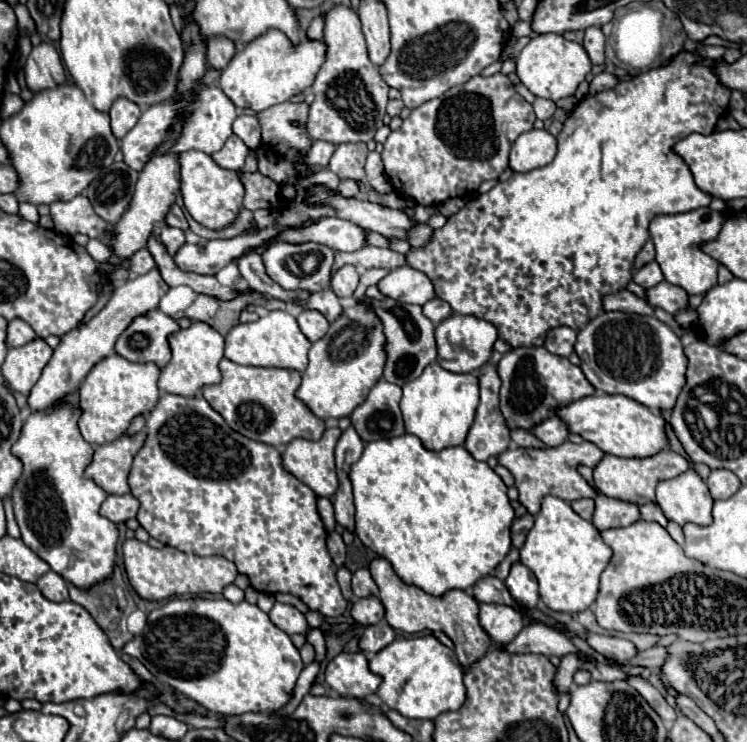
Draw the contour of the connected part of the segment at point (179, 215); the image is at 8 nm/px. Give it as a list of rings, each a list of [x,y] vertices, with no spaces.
[[[175,204],[173,208],[171,208],[171,212],[167,214],[167,218],[165,218],[165,222],[169,224],[169,226],[175,226],[175,228],[179,228],[179,230],[183,230],[183,232],[187,232],[189,230],[189,224],[187,224],[187,218],[185,218],[185,214],[183,214],[183,210]]]

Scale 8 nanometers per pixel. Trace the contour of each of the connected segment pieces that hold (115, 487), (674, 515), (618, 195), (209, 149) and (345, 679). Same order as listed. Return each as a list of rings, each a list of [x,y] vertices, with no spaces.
[[[145,428],[133,436],[121,436],[115,442],[95,448],[93,462],[85,470],[109,494],[129,494],[129,472],[135,454],[143,448],[147,438]]]
[[[693,468],[673,480],[661,482],[657,486],[657,504],[665,518],[679,526],[689,522],[709,526],[713,522],[713,498],[709,496],[707,484],[695,474]]]
[[[681,50],[675,58],[671,58],[671,62],[667,66],[653,68],[631,80],[619,82],[611,90],[603,90],[595,96],[587,96],[585,100],[579,102],[577,108],[573,108],[569,112],[569,118],[563,122],[563,130],[557,136],[557,156],[551,164],[531,170],[527,174],[513,174],[507,182],[497,182],[495,188],[481,194],[477,200],[467,202],[465,208],[459,210],[457,214],[453,214],[441,230],[435,230],[433,240],[425,248],[411,250],[411,254],[407,254],[407,264],[415,270],[421,270],[423,274],[427,274],[433,280],[437,298],[449,302],[455,314],[471,314],[471,316],[491,322],[499,330],[499,338],[507,340],[515,348],[541,346],[545,340],[545,332],[549,328],[557,328],[557,326],[571,326],[575,330],[583,328],[589,320],[593,320],[595,316],[601,314],[601,296],[605,296],[609,292],[619,292],[621,288],[625,288],[631,282],[633,260],[635,260],[637,252],[643,248],[643,244],[649,236],[647,234],[649,222],[655,216],[691,212],[695,208],[709,206],[709,202],[713,200],[713,196],[709,196],[707,192],[697,188],[693,174],[689,172],[689,166],[685,164],[685,160],[681,160],[681,156],[677,156],[673,146],[679,140],[687,138],[689,134],[703,134],[703,136],[711,134],[717,126],[717,120],[723,114],[727,114],[729,98],[731,98],[731,90],[719,80],[719,74],[713,68],[701,64],[699,52],[687,52],[687,50]]]
[[[201,84],[197,88],[197,98],[191,104],[189,110],[191,110],[191,114],[189,114],[185,126],[183,126],[183,134],[181,134],[179,142],[175,144],[175,152],[181,154],[181,152],[187,152],[187,150],[201,150],[205,154],[213,154],[213,152],[221,150],[225,140],[233,134],[231,132],[231,124],[237,118],[235,104],[223,94],[221,88]]]
[[[341,652],[327,664],[325,682],[335,694],[361,700],[377,692],[381,676],[369,670],[367,658],[361,652]]]

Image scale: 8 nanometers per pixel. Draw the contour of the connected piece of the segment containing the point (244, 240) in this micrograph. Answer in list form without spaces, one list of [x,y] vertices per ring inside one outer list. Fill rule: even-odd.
[[[273,224],[273,226],[261,228],[257,234],[235,236],[229,240],[209,240],[205,248],[201,248],[199,244],[183,244],[173,260],[185,272],[217,274],[221,268],[235,262],[245,248],[275,240],[283,230],[289,230],[289,228],[301,228],[301,226]]]

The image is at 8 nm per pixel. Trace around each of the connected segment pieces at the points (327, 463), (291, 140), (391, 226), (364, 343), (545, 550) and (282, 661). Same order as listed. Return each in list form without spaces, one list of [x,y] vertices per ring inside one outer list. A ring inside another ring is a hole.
[[[331,426],[317,442],[305,438],[289,442],[283,452],[285,470],[307,484],[317,496],[333,496],[339,486],[333,460],[333,448],[339,438],[341,430]]]
[[[283,102],[259,112],[257,118],[261,122],[261,132],[263,132],[261,142],[271,146],[279,154],[285,154],[289,148],[299,148],[301,152],[305,152],[311,146],[311,140],[305,130],[307,112],[309,106],[305,102],[301,104]],[[293,120],[299,120],[303,124],[293,126],[291,124]]]
[[[315,188],[315,196],[309,202],[323,202],[337,208],[337,216],[349,222],[359,224],[365,230],[379,232],[387,238],[395,240],[407,240],[407,232],[419,226],[419,222],[409,216],[405,210],[391,210],[381,208],[377,204],[371,204],[367,200],[357,198],[341,198],[341,196],[329,196],[325,188]]]
[[[355,302],[353,306],[343,308],[341,316],[329,326],[327,334],[317,340],[311,350],[309,350],[309,366],[303,372],[303,382],[297,390],[297,398],[307,404],[307,408],[317,416],[317,418],[343,418],[353,412],[359,404],[365,402],[365,396],[369,394],[369,388],[381,380],[387,352],[385,352],[385,334],[383,334],[383,322],[375,312],[373,304],[367,302]]]
[[[545,496],[541,512],[527,534],[521,548],[521,562],[537,576],[539,596],[555,612],[583,612],[587,610],[599,590],[599,576],[611,560],[611,548],[603,542],[593,522],[583,520],[569,502],[557,496]]]
[[[173,598],[161,608],[153,610],[145,628],[147,636],[135,636],[121,652],[137,658],[161,684],[169,684],[175,692],[195,700],[209,712],[223,716],[239,716],[247,712],[275,712],[281,710],[293,696],[297,678],[303,670],[303,660],[291,638],[279,630],[259,606],[249,602],[233,604],[225,598],[219,600],[179,600]]]

